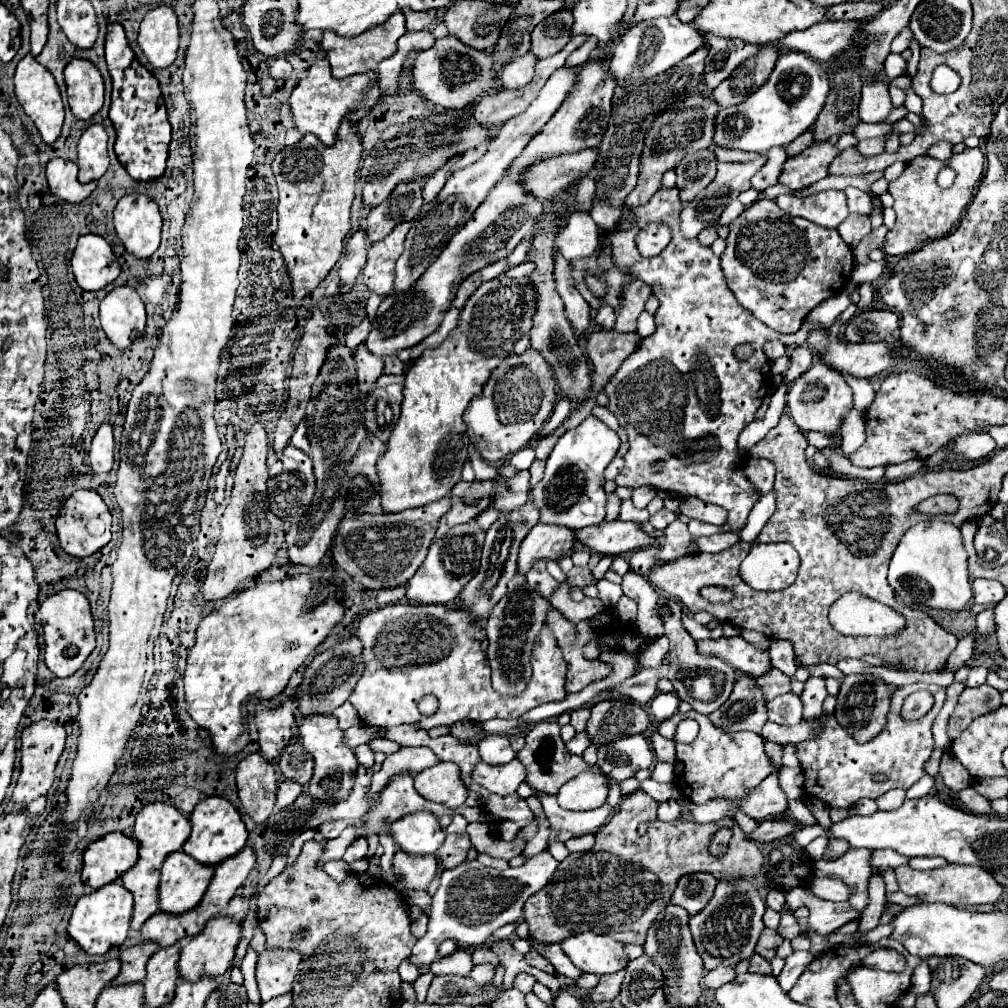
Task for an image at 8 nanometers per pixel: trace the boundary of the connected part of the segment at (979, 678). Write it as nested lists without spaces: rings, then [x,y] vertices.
[[[984,666],[972,668],[972,670],[970,670],[970,676],[968,676],[968,680],[966,680],[966,686],[968,686],[968,688],[976,688],[976,686],[980,686],[980,684],[986,682],[986,676],[988,676],[988,668],[984,668]]]

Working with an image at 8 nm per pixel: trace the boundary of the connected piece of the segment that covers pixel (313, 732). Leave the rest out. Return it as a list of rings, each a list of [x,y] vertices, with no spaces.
[[[296,710],[296,722],[298,722],[298,732],[302,738],[304,748],[314,756],[314,776],[310,784],[306,786],[306,794],[312,798],[322,798],[328,800],[330,804],[338,804],[348,798],[352,784],[354,784],[354,774],[358,768],[358,760],[354,756],[354,750],[346,746],[344,742],[344,730],[340,730],[338,720],[334,716],[326,714],[312,714],[304,716],[300,710]]]

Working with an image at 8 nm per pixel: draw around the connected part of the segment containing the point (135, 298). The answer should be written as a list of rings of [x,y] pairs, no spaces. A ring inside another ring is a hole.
[[[118,286],[102,300],[100,320],[110,342],[124,350],[142,336],[146,308],[132,286]]]

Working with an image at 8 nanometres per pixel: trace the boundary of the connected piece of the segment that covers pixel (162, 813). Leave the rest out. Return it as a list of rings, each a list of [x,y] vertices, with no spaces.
[[[154,802],[144,806],[138,816],[136,816],[136,824],[134,824],[134,840],[138,842],[140,848],[140,858],[138,862],[132,866],[132,870],[122,874],[122,886],[132,892],[134,896],[134,912],[132,912],[132,930],[140,930],[140,926],[158,912],[158,882],[160,882],[160,866],[164,862],[164,858],[176,850],[182,848],[182,844],[188,840],[190,836],[190,820],[180,814],[174,806],[162,804],[162,802]]]

